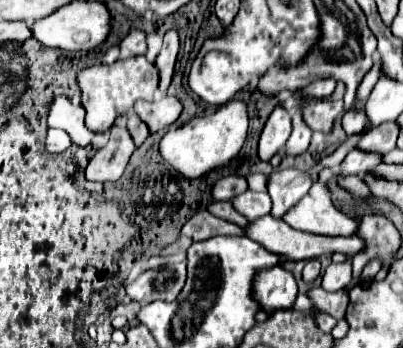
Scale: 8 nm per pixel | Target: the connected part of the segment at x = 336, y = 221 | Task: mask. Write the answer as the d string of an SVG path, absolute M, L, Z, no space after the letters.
M323 169L311 191L295 207L291 207L287 215L283 215L283 221L289 227L319 235L353 235L357 231L359 221L349 219L333 205L329 189L331 177L333 173L329 169Z

